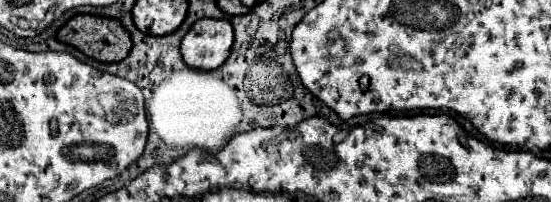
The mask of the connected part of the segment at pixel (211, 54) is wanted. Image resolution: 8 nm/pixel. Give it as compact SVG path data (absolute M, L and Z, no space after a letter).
M199 19L181 41L183 61L193 69L211 71L225 63L233 45L233 27L227 19Z

